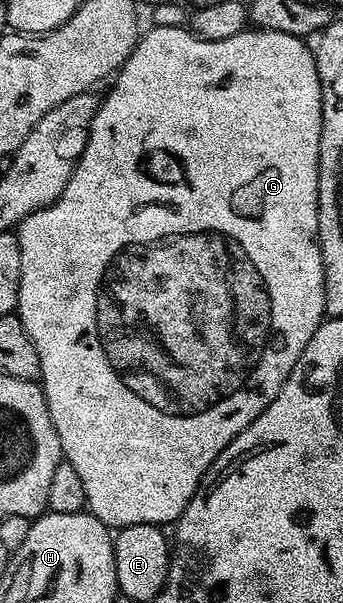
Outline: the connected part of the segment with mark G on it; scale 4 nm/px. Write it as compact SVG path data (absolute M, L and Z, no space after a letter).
M186 26L151 27L149 31L143 31L139 35L138 45L113 77L114 85L111 86L110 93L101 97L96 114L85 133L86 149L78 159L78 165L74 167L72 178L60 194L60 198L55 204L49 204L47 208L41 208L31 216L25 216L16 228L20 246L20 290L16 314L21 318L24 330L28 330L28 338L32 338L36 346L36 354L40 354L42 392L46 395L46 405L50 411L52 426L56 426L56 434L60 438L65 463L70 464L72 470L76 470L76 475L80 477L80 483L83 484L86 495L86 508L90 515L95 516L101 524L105 524L111 530L137 524L173 525L178 515L185 510L188 502L196 494L198 484L212 466L212 462L216 462L221 452L273 402L276 394L280 394L288 374L292 374L292 366L296 366L300 354L304 354L304 346L308 346L312 334L316 334L316 330L322 325L326 316L324 266L322 251L318 245L318 151L322 137L322 83L318 77L314 52L306 49L305 39L279 32L243 30L232 38L205 40Z

